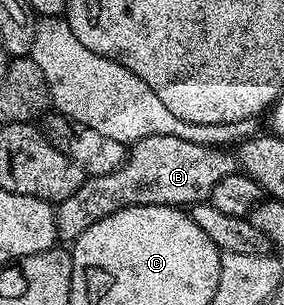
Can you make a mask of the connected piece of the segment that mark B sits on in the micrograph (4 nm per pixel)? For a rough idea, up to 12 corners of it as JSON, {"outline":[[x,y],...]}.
{"outline":[[151,135],[55,208],[75,241],[123,207],[203,203],[227,150]]}

